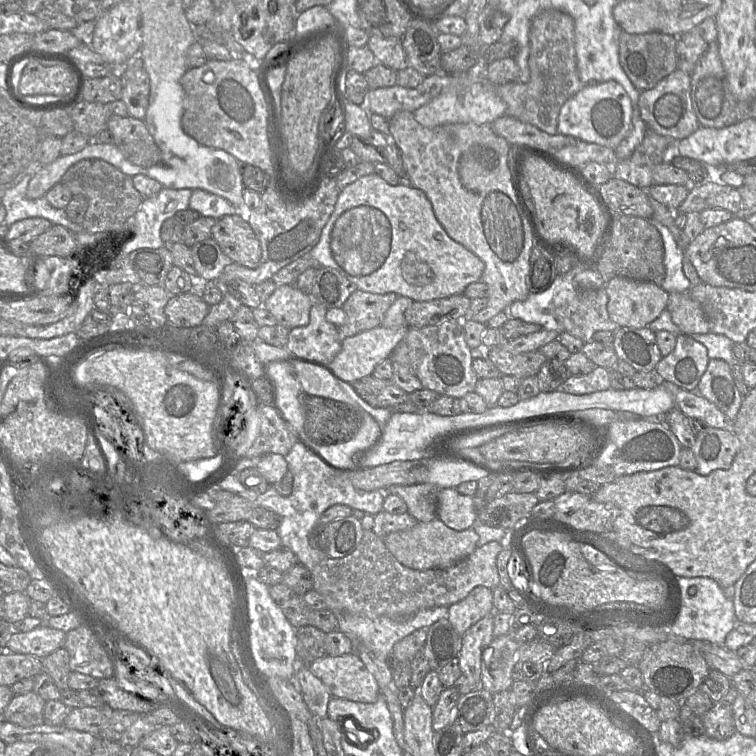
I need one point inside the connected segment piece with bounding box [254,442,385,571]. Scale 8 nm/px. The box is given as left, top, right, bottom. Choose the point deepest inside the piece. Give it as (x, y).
(316, 487)

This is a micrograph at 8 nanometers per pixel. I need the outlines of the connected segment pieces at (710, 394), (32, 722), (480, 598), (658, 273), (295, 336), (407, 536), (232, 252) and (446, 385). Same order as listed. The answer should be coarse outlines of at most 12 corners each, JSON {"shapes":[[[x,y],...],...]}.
{"shapes":[[[710,359],[697,392],[731,422],[743,396],[728,363]],[[14,695],[1,719],[23,727],[45,723],[46,701]],[[475,587],[448,607],[462,636],[494,611],[492,590]],[[616,214],[597,271],[661,286],[664,244],[647,219]],[[314,301],[309,323],[290,329],[293,357],[329,366],[340,352],[338,327]],[[439,518],[389,533],[393,556],[415,570],[445,569],[478,547],[473,528]],[[246,212],[225,215],[212,238],[233,263],[259,266]],[[462,321],[408,328],[390,356],[425,389],[474,392]]]}

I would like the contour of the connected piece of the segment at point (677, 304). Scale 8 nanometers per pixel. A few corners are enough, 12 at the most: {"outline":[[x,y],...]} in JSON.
{"outline":[[670,293],[666,309],[682,334],[706,334],[709,324],[688,293]]}

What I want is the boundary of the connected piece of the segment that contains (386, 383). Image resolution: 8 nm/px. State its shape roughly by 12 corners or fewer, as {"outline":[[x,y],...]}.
{"outline":[[373,375],[351,383],[370,406],[393,408],[408,393]]}

